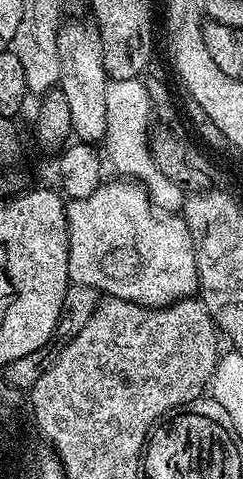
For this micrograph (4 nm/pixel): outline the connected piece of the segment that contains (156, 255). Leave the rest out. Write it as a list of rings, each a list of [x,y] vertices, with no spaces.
[[[114,178],[114,181],[109,184],[109,182],[103,182],[100,184],[99,188],[95,191],[94,194],[88,196],[88,198],[82,198],[80,200],[70,200],[66,204],[66,221],[68,226],[76,226],[76,228],[82,228],[82,230],[90,230],[90,232],[68,232],[68,274],[70,275],[71,284],[83,284],[88,286],[88,282],[96,282],[96,266],[108,266],[110,264],[110,272],[114,272],[114,264],[116,262],[124,262],[120,260],[118,256],[120,254],[128,254],[130,260],[126,262],[132,262],[134,258],[132,256],[140,256],[140,264],[142,264],[142,258],[144,258],[144,264],[146,264],[146,276],[130,276],[130,280],[114,280],[114,297],[115,300],[125,300],[128,304],[139,304],[145,308],[164,308],[169,305],[174,304],[177,300],[188,300],[191,299],[197,293],[198,290],[198,271],[196,270],[196,254],[194,253],[194,247],[192,246],[192,238],[190,237],[190,232],[186,228],[186,221],[181,218],[175,218],[175,220],[158,220],[159,213],[156,211],[153,204],[150,202],[149,196],[146,195],[145,188],[139,186],[134,182],[127,182],[122,178]]]

